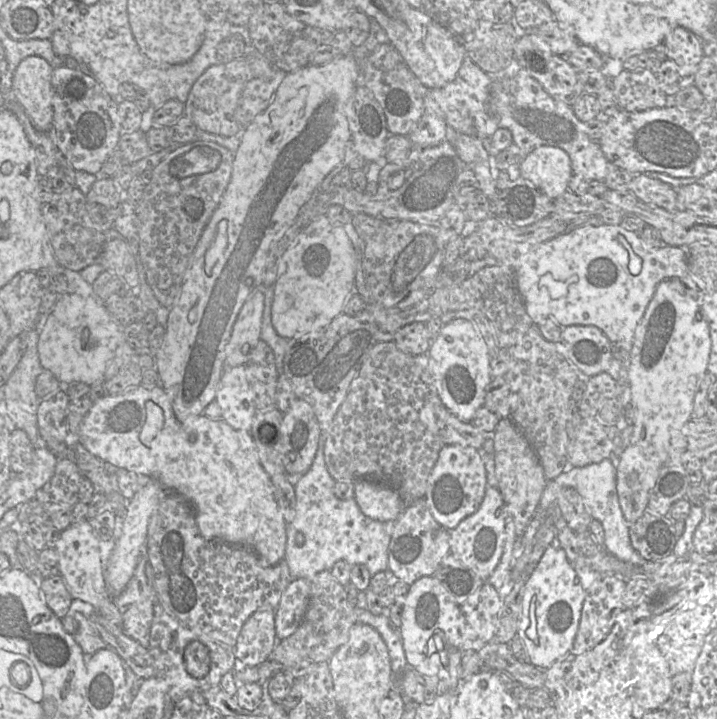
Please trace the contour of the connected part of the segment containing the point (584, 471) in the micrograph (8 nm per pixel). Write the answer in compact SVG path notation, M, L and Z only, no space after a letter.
M607 458L599 463L584 467L569 467L559 476L547 482L540 499L538 511L546 510L557 503L558 495L564 488L573 488L584 500L593 520L601 522L605 531L605 550L617 559L632 566L639 567L644 573L653 573L659 569L660 563L646 562L633 547L630 539L630 524L622 512L617 493L617 468Z

